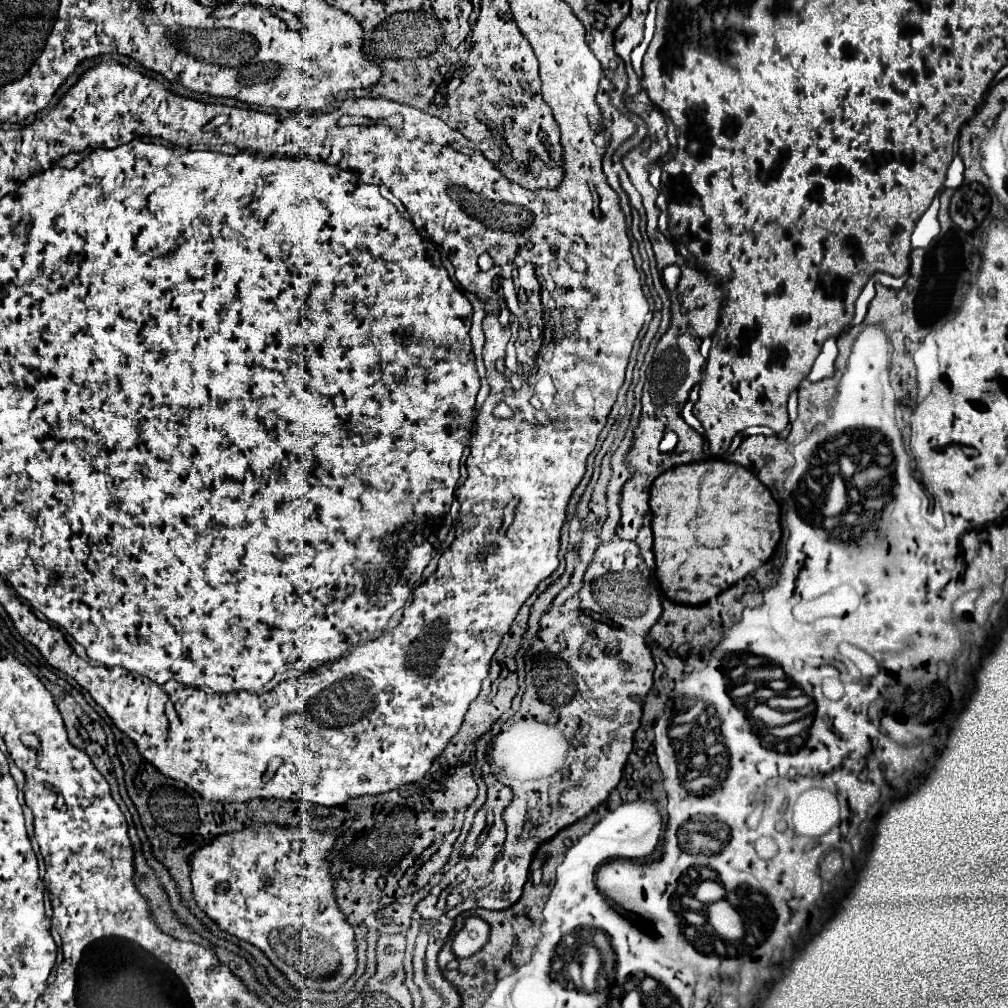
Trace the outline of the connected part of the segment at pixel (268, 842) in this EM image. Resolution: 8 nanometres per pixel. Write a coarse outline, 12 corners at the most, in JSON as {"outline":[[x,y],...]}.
{"outline":[[250,826],[190,858],[198,906],[302,992],[356,970],[334,832]]}

